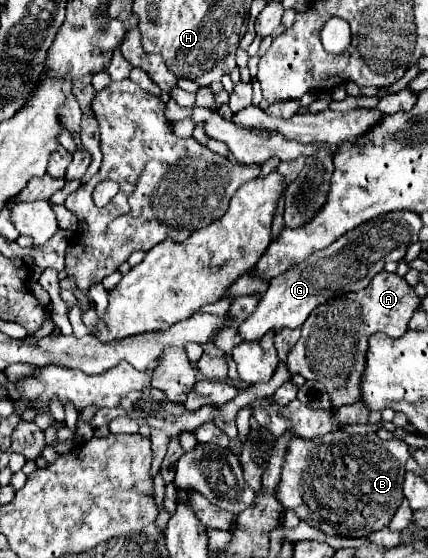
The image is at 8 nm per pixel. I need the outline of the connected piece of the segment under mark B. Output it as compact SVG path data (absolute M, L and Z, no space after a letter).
M337 430L315 440L293 438L287 448L277 498L303 522L325 534L369 536L385 528L403 502L407 458L409 446L403 440L381 440L375 432L349 436Z

